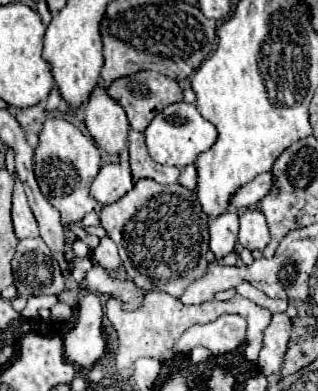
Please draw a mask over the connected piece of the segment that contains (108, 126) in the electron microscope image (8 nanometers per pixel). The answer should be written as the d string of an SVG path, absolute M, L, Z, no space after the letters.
M96 85L84 105L84 123L92 139L108 153L118 155L128 137L128 117L122 105L108 95L104 85Z

